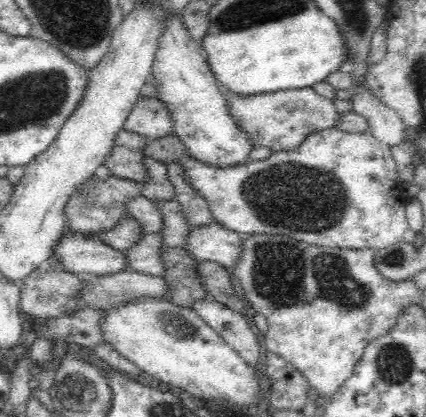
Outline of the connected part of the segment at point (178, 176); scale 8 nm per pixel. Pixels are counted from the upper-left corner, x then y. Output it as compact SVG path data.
M177 162L165 164L169 178L175 187L175 199L183 206L183 212L194 227L203 227L215 223L215 216L211 212L211 206L207 200L193 188L193 185L186 179L186 170Z

